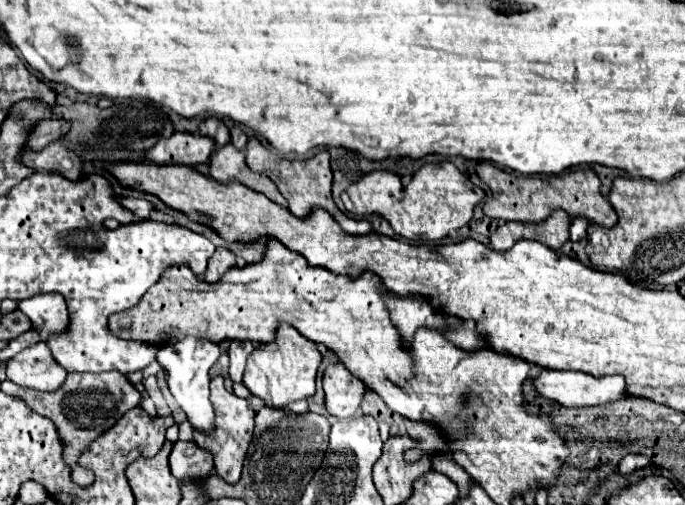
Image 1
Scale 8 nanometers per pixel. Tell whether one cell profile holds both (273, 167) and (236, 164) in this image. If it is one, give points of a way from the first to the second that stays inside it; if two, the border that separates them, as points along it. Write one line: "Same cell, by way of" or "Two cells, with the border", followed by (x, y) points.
Two cells, with the border (245, 153), (248, 167), (252, 171), (265, 173), (270, 177), (280, 190), (280, 193), (286, 198), (286, 201), (288, 201), (288, 208)

